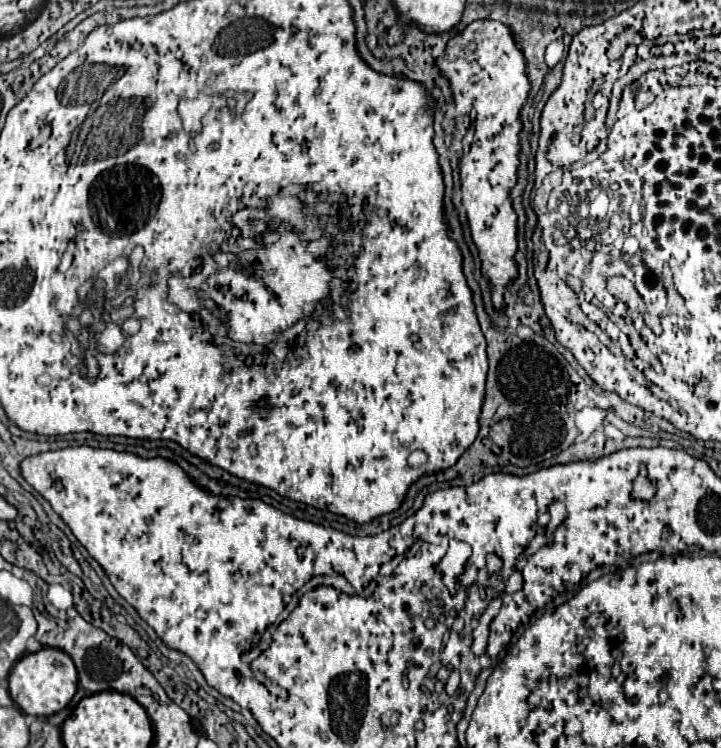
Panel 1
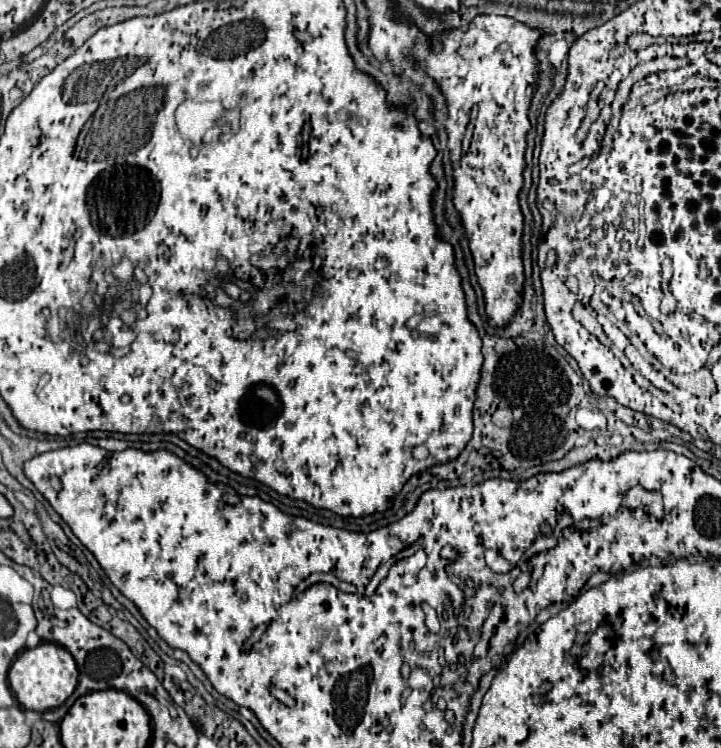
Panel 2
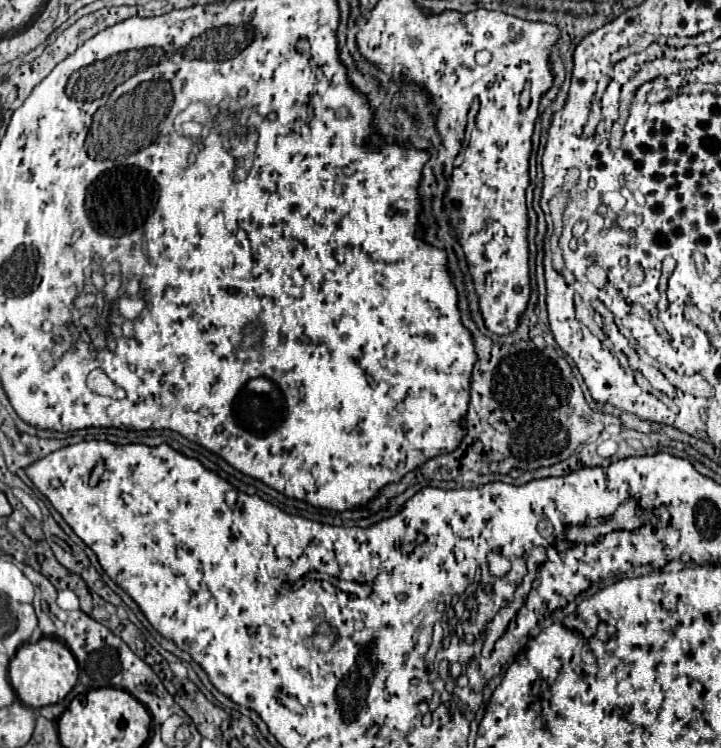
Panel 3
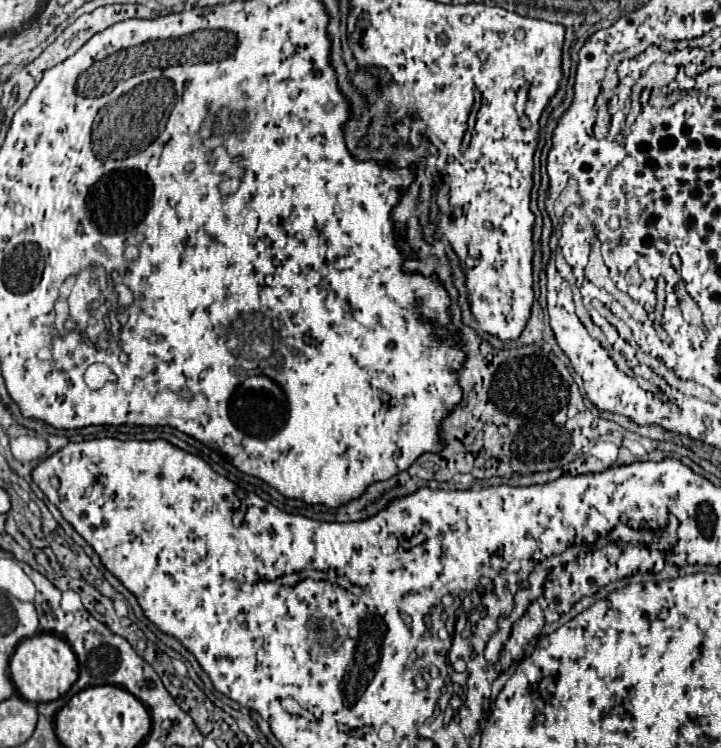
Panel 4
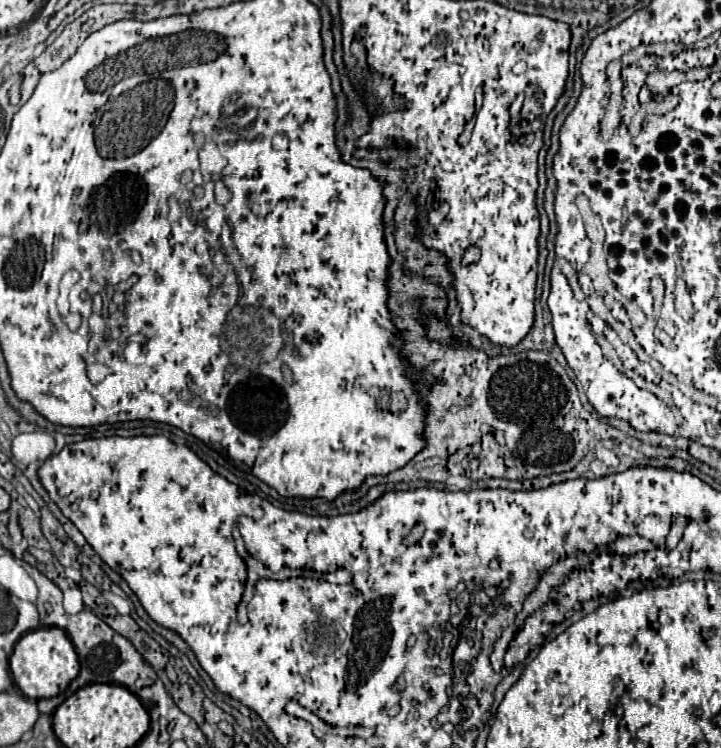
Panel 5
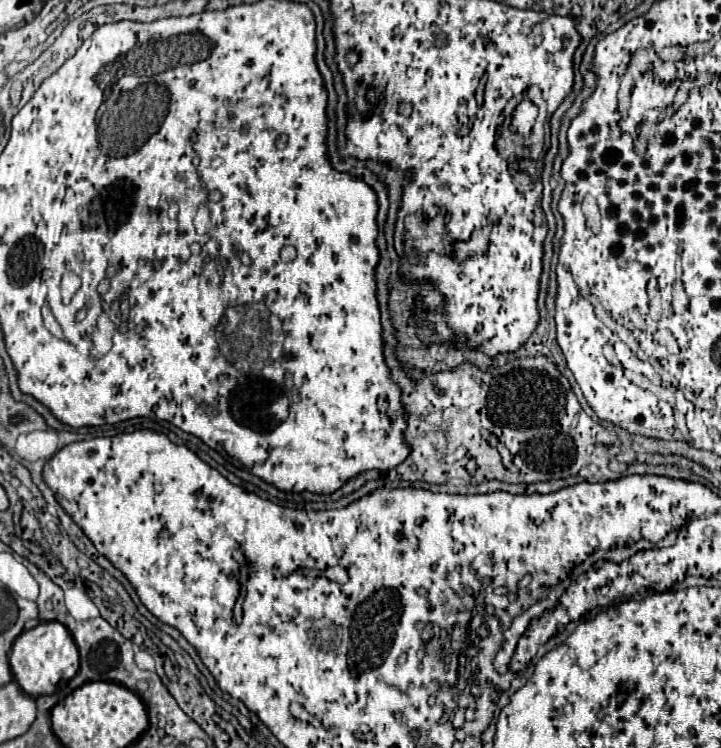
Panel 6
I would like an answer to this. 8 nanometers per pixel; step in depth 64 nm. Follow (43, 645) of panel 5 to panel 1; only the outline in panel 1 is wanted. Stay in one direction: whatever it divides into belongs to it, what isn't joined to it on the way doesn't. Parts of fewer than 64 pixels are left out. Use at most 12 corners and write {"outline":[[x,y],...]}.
{"outline":[[58,648],[24,654],[8,676],[22,712],[52,716],[78,688]]}

